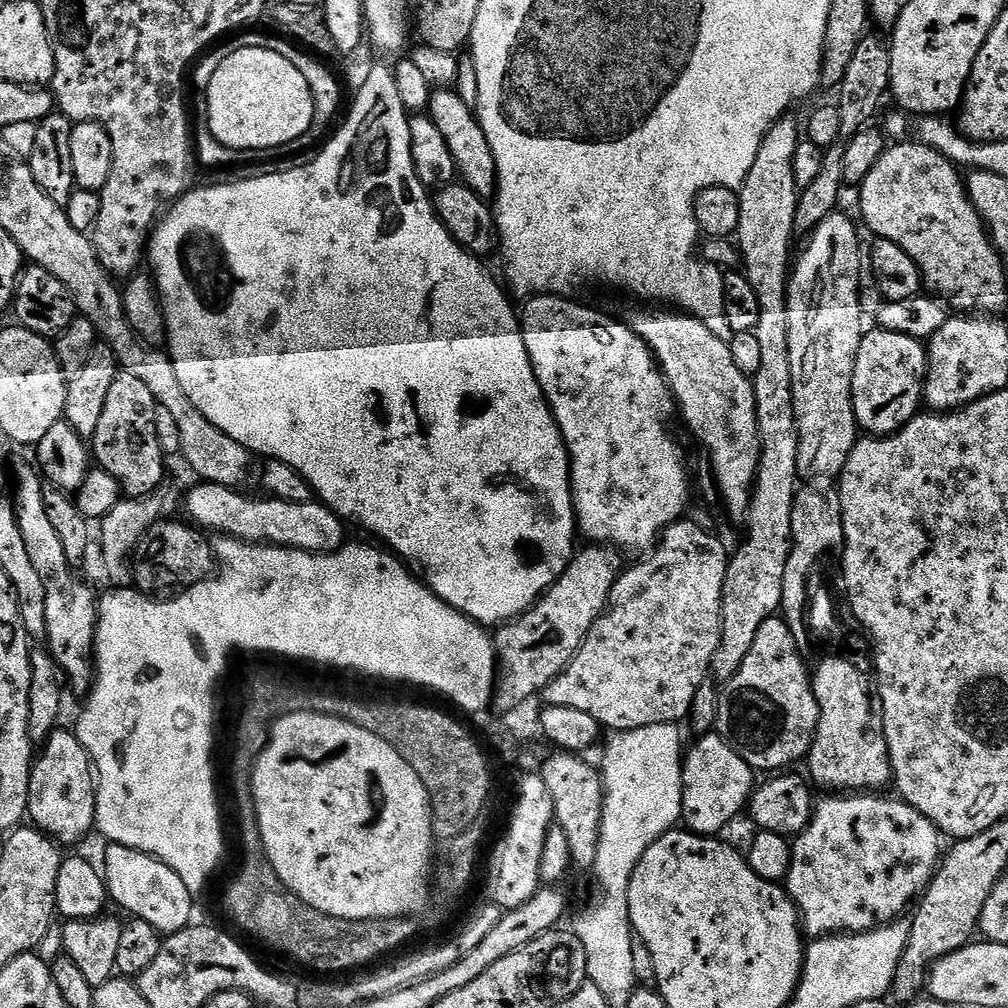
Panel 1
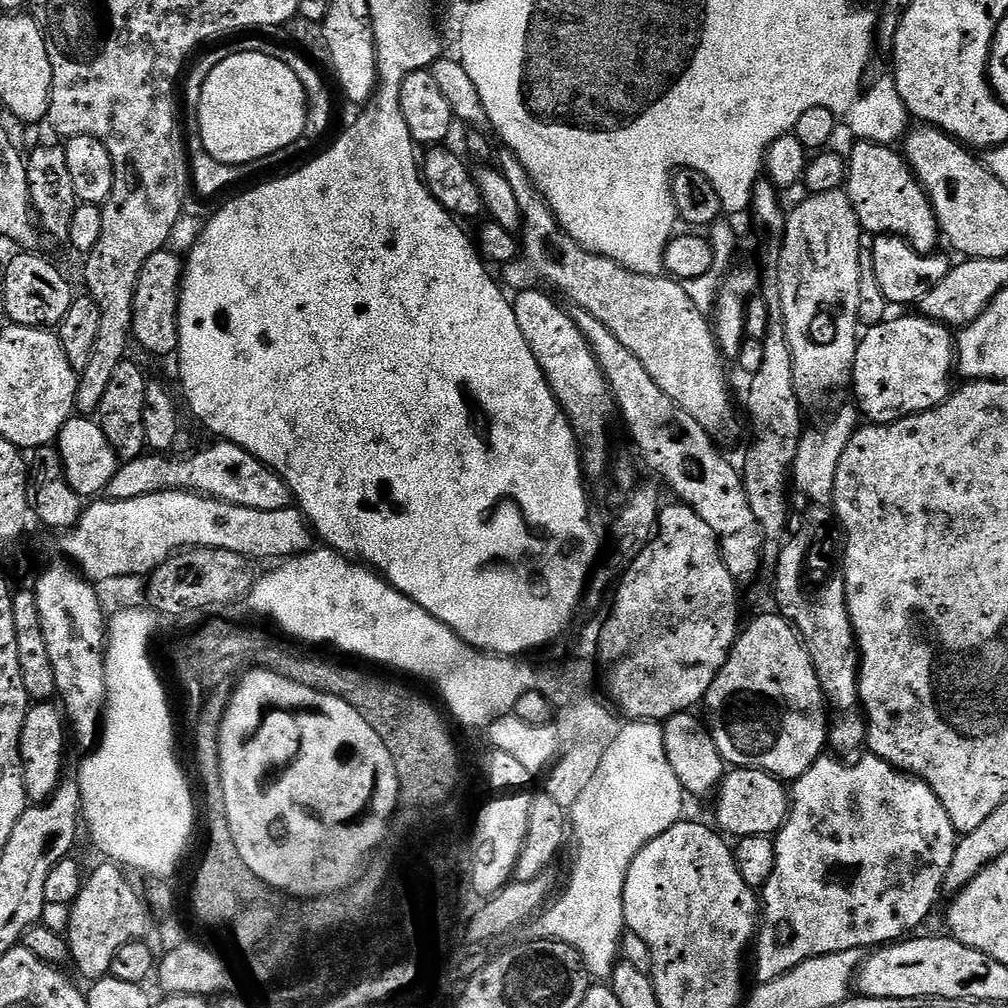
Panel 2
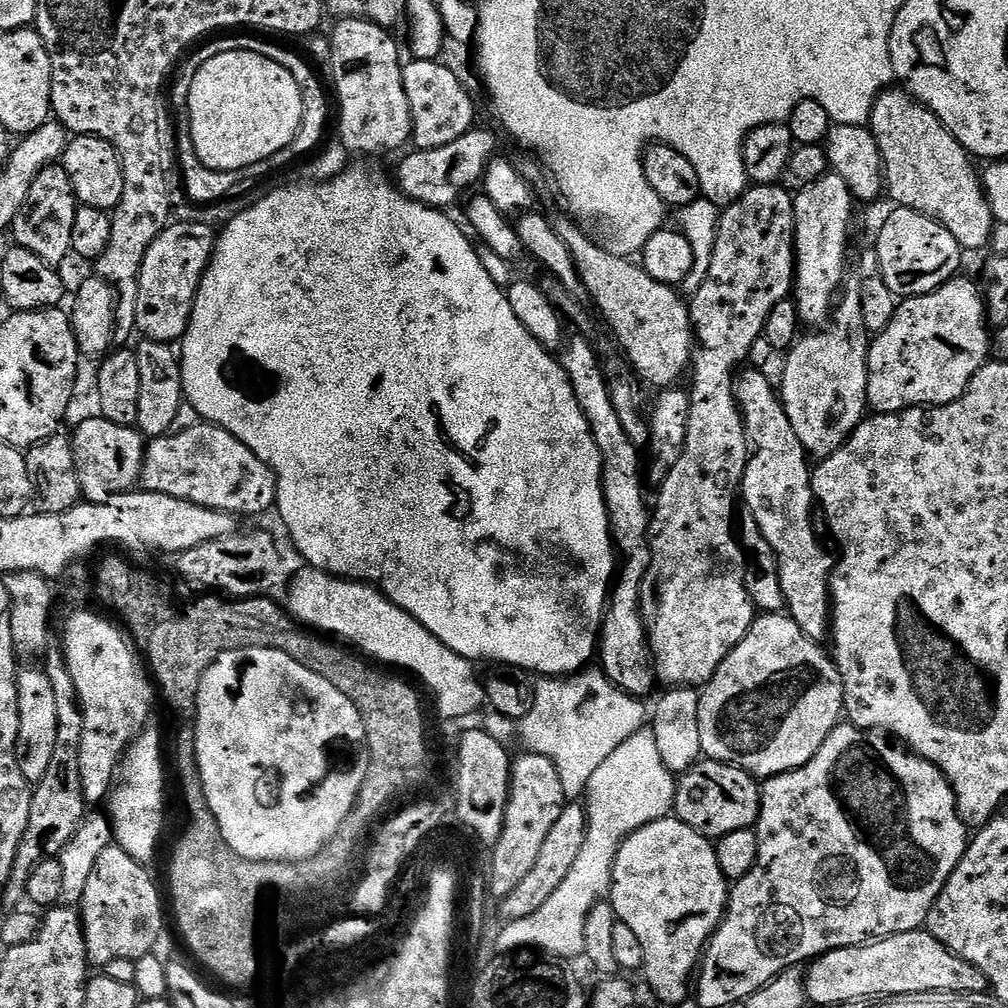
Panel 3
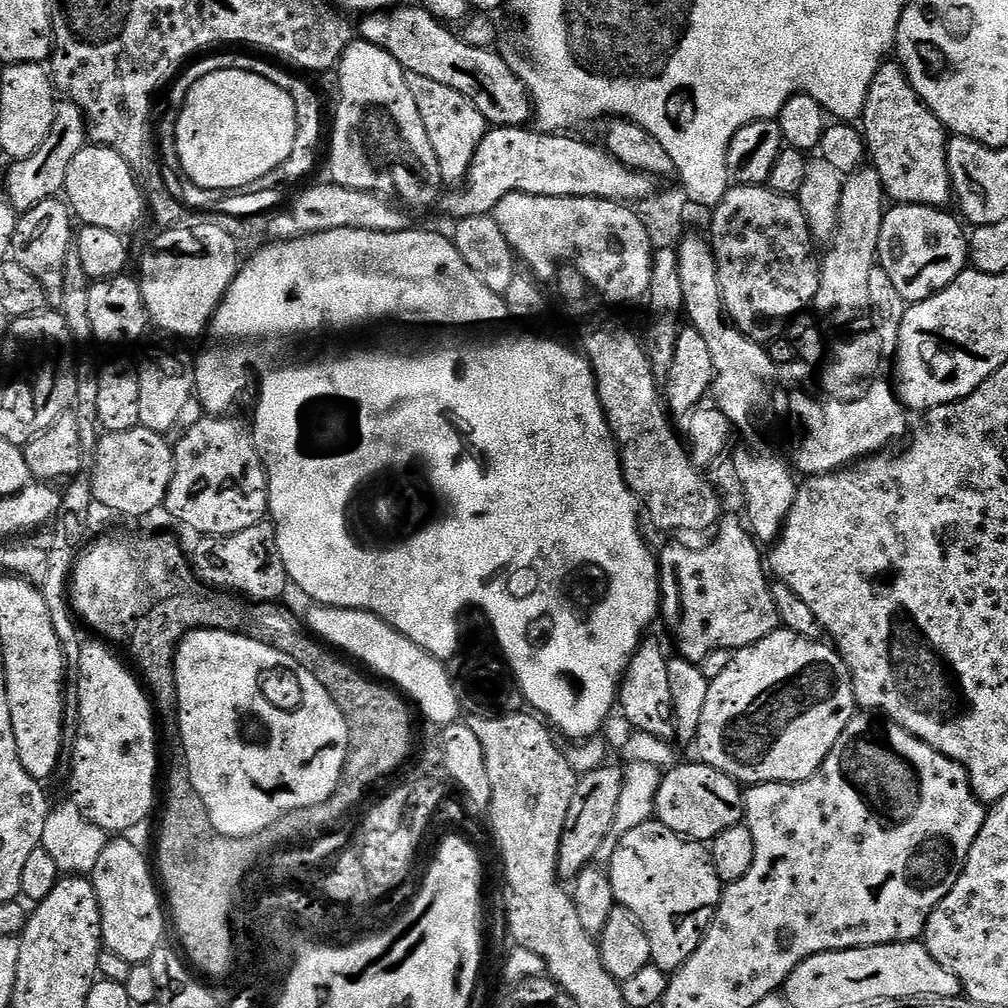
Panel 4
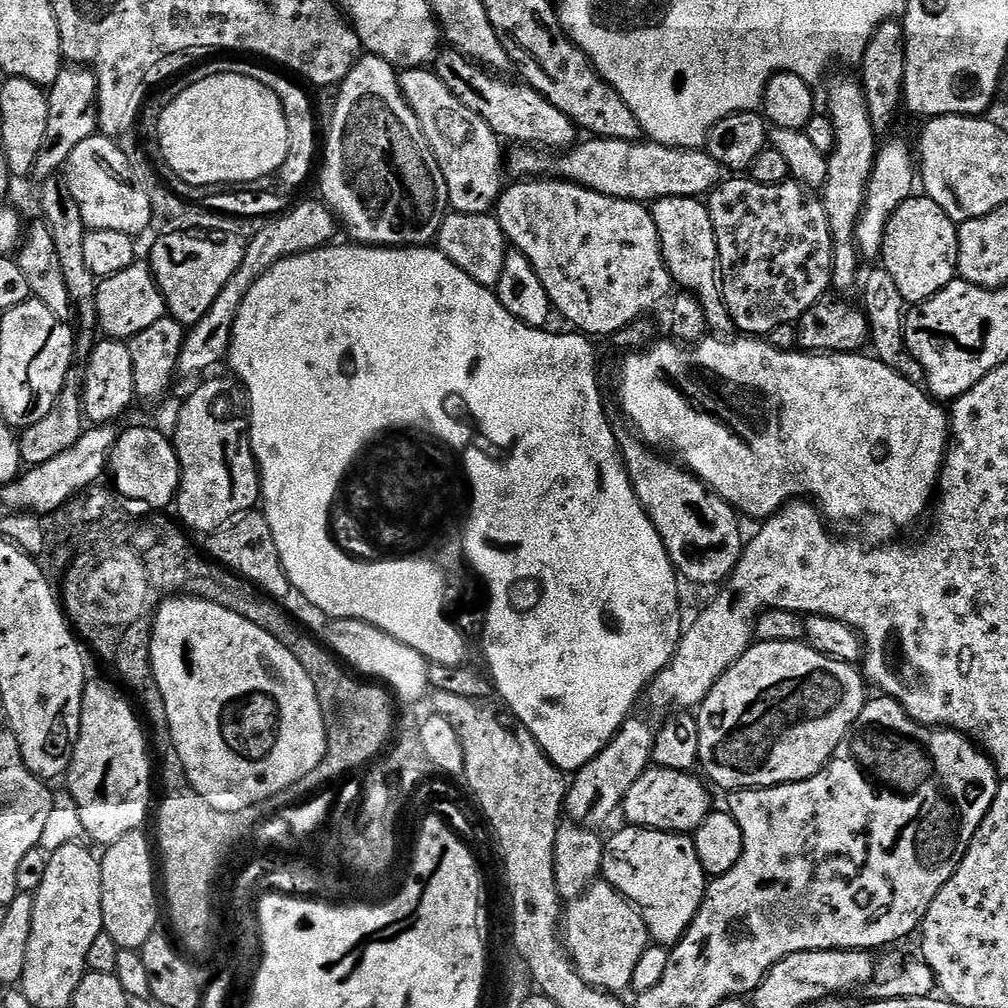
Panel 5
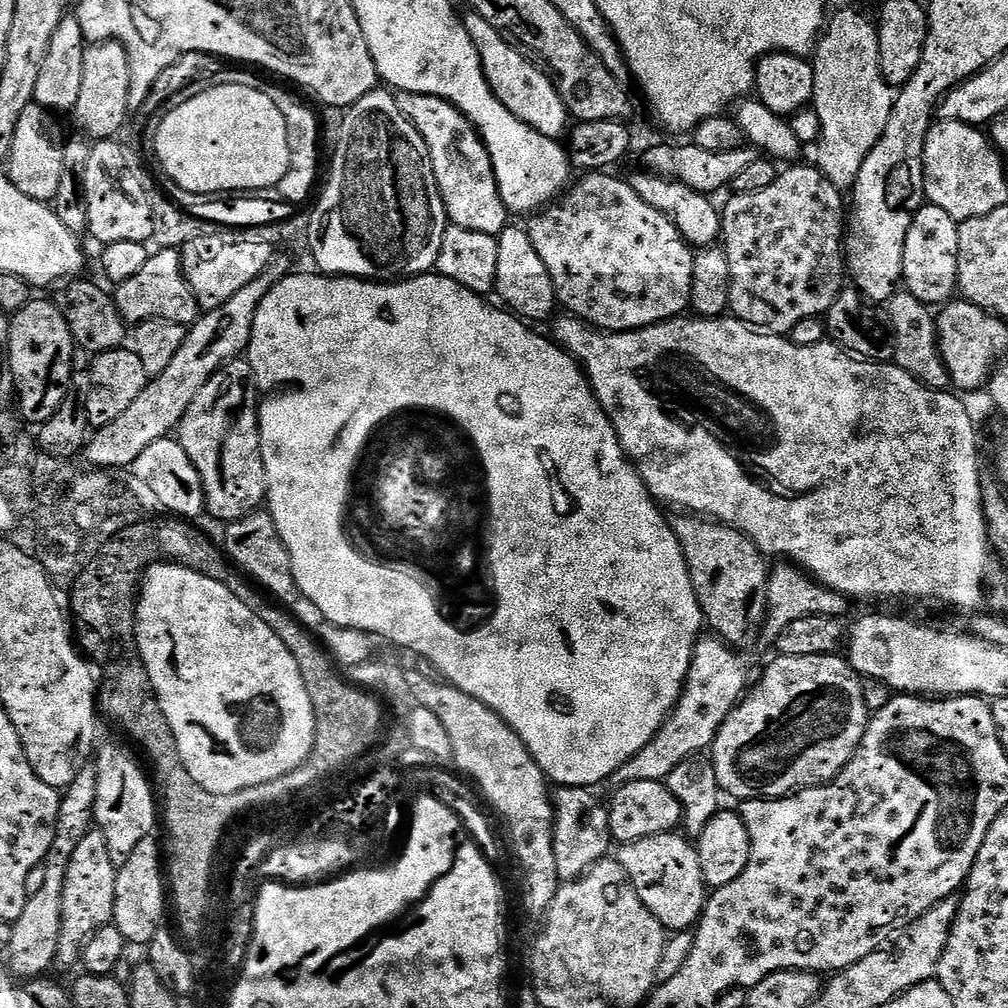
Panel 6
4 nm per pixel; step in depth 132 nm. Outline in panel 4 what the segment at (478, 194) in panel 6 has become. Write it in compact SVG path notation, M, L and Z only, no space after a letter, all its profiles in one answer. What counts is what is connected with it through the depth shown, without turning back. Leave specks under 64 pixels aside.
M408 73L408 85L410 94L414 94L414 102L418 102L418 114L422 114L422 123L426 126L426 134L430 138L430 146L434 146L434 154L438 154L438 166L440 167L440 179L449 185L456 186L464 179L468 172L468 166L474 156L474 150L478 148L478 142L482 142L484 133L488 131L490 125L482 114L458 90L450 90L450 86L442 86L442 82L434 82L431 78L422 78L422 74Z

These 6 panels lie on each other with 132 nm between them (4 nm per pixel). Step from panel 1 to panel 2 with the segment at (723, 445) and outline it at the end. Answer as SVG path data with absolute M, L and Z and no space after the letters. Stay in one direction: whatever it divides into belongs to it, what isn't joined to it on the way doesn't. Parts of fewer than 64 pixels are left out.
M501 147L499 152L500 173L518 197L518 210L522 210L524 223L522 258L503 269L503 283L509 289L520 290L525 285L535 285L532 283L537 276L553 284L569 300L569 305L586 310L586 314L594 314L626 350L631 350L638 362L646 366L654 383L668 397L674 398L676 405L686 410L694 422L713 434L730 431L736 420L736 408L732 405L732 392L724 373L726 360L716 345L716 333L712 331L709 317L694 306L683 283L664 274L643 276L631 272L610 258L585 250L562 230L526 166L522 166L508 148Z

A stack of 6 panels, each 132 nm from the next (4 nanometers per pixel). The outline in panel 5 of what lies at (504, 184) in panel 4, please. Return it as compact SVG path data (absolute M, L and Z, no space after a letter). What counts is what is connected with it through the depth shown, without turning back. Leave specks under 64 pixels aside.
M588 138L583 142L577 143L575 146L561 151L559 154L553 155L551 151L541 150L536 146L516 146L513 147L513 152L506 156L506 172L512 175L512 178L544 178L551 174L553 177L568 180L571 184L581 184L584 188L594 190L598 194L606 194L610 198L622 198L623 200L638 200L641 202L651 202L653 200L660 200L663 197L701 197L707 195L714 189L722 178L722 170L720 166L710 158L708 152L703 149L682 149L674 147L666 147L664 144L653 144L647 139L641 138L639 140L602 140L599 138Z

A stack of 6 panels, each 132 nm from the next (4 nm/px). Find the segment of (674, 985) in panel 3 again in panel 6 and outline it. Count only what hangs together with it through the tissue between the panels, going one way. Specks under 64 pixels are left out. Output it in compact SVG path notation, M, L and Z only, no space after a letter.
M665 830L642 836L640 840L629 840L620 848L618 859L624 865L633 886L639 889L639 897L651 909L652 913L664 923L665 929L688 930L699 921L700 914L704 911L706 881L702 874L700 860L696 856L695 843L687 835L684 837L675 836L676 834L675 831Z

